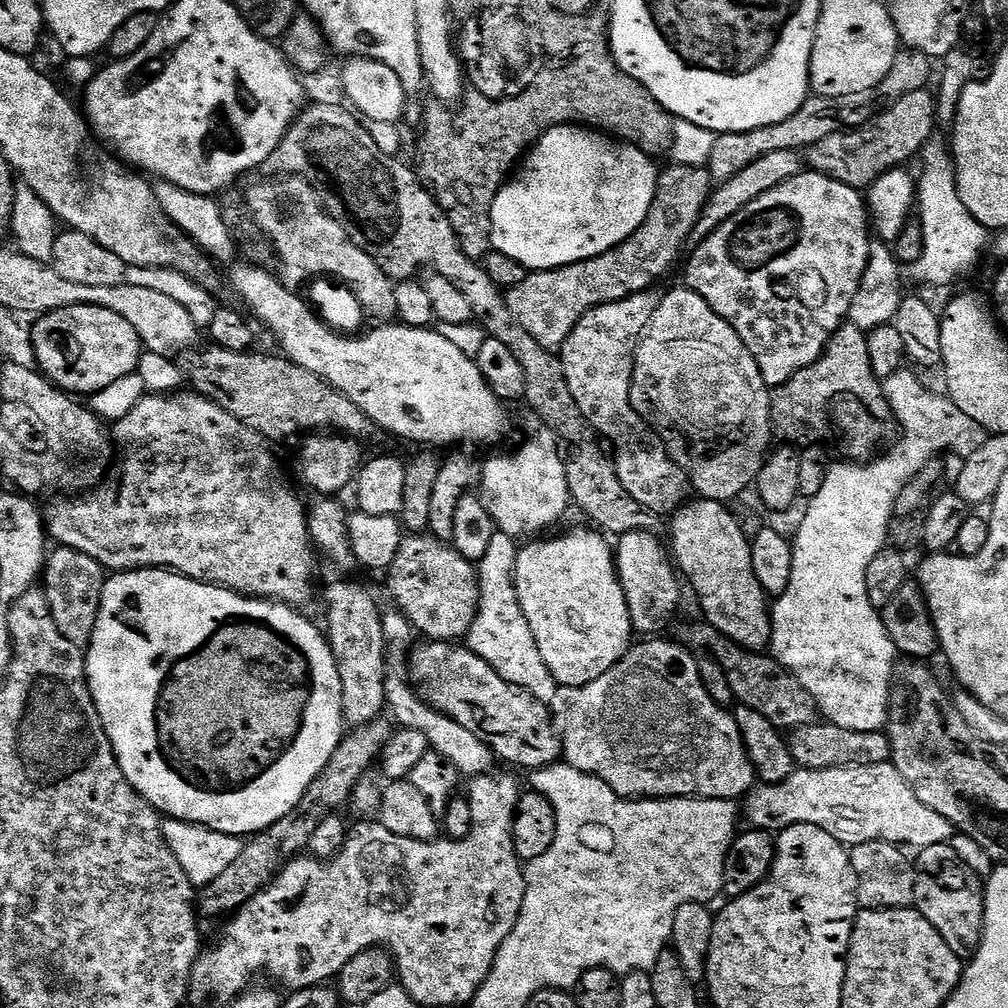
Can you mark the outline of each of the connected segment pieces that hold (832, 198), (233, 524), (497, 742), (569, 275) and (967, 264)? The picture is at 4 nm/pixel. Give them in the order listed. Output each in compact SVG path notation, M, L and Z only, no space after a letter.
M804 170L762 194L762 198L754 198L750 206L738 210L707 240L695 245L684 272L685 281L742 338L769 389L776 390L798 370L818 362L830 338L848 320L850 302L858 294L873 245L868 232L870 236L868 206L861 189Z
M181 391L179 394L146 394L138 402L138 406L134 406L134 410L126 414L126 418L115 421L114 440L119 447L120 444L124 447L124 476L132 480L132 492L119 492L114 485L105 483L87 494L65 499L68 500L65 504L56 504L46 512L47 535L51 539L53 536L59 547L73 548L82 554L90 554L94 562L98 562L113 573L135 572L138 568L166 568L179 572L181 576L188 576L191 580L197 580L203 584L216 584L232 592L241 592L244 596L255 596L258 600L278 600L281 604L304 606L312 596L314 548L308 535L305 505L300 505L295 490L288 485L283 470L276 465L276 456L272 453L273 445L242 422L238 422L234 414L222 410L222 406L218 406L195 391L187 391Z
M442 640L420 643L407 657L406 672L431 708L454 718L458 726L482 738L503 763L505 760L516 768L535 770L561 759L560 739L552 724L549 705L503 680L463 643Z
M673 163L659 173L656 182L656 197L638 230L630 234L618 246L598 254L594 258L586 258L582 262L567 264L561 268L546 268L543 270L529 271L528 276L519 286L507 289L504 301L510 306L510 314L518 318L518 326L538 342L538 346L549 350L559 350L566 342L566 338L578 326L578 322L590 311L610 302L618 302L622 298L630 298L639 292L647 292L657 287L656 283L671 270L680 256L680 251L692 238L692 231L702 214L702 210L708 205L708 198L714 191L714 182L708 173L707 167L695 168L694 166L682 166Z
M939 138L929 140L918 157L919 164L916 199L918 219L926 234L926 246L922 246L922 258L907 265L906 276L909 281L912 279L916 286L955 285L956 279L963 272L970 271L979 262L983 252L989 251L990 232L978 222L978 218L974 218L974 214L970 214L970 210L966 210L966 206L962 206L962 198L958 198L956 167L949 145L945 141L943 144Z

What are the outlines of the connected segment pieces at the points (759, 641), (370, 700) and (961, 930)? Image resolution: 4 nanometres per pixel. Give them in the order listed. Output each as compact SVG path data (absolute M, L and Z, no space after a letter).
M694 498L684 504L671 517L672 544L670 548L677 569L694 588L700 606L704 612L703 619L718 629L728 640L732 640L752 651L765 651L771 643L772 624L768 597L754 578L751 565L751 539L742 530L735 516L727 509L723 501Z
M332 580L324 592L328 603L328 644L342 678L342 706L345 725L357 728L381 719L385 715L386 645L382 608L356 580Z
M951 843L921 848L917 856L920 857L915 857L914 860L916 870L916 903L914 907L916 911L924 915L926 922L930 922L930 926L934 926L934 930L938 930L938 934L942 934L946 946L950 946L950 950L954 950L954 954L958 954L962 958L975 956L976 949L980 946L980 939L984 937L985 881L978 874L974 874L974 870L970 870L970 866L966 866L966 862L962 862L962 858L958 858L954 854Z

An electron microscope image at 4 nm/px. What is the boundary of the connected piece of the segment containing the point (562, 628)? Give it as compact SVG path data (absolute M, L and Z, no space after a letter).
M591 527L588 528L576 528L573 532L566 533L565 536L554 537L553 540L544 540L548 538L533 539L531 542L525 543L528 545L525 548L523 545L516 554L516 593L518 594L518 602L522 606L522 614L526 614L526 622L530 622L530 634L534 634L534 642L538 642L538 651L542 653L542 662L546 662L546 666L556 682L566 688L582 686L586 682L594 682L594 678L602 678L602 674L606 674L606 670L610 670L626 655L634 640L630 610L620 585L620 577L616 574L613 545L607 544L604 541L607 539L599 531L593 530Z

